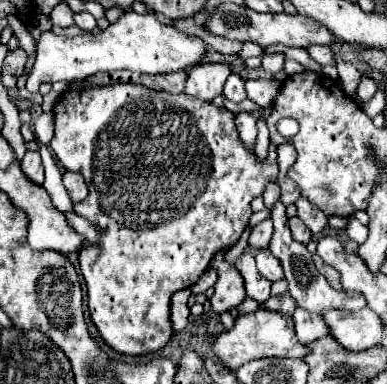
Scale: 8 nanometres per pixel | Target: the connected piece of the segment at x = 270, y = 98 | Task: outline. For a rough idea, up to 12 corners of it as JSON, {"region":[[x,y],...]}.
{"region":[[247,80],[247,98],[273,108],[277,80]]}

